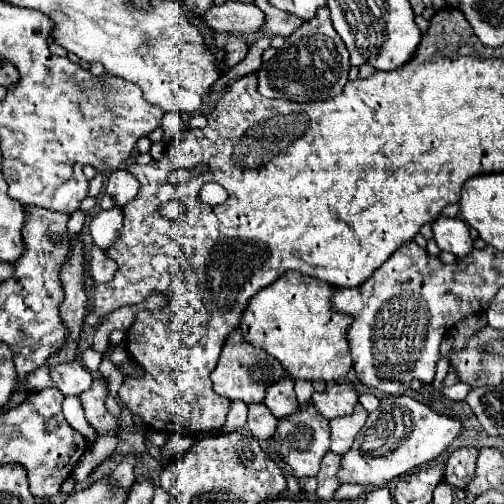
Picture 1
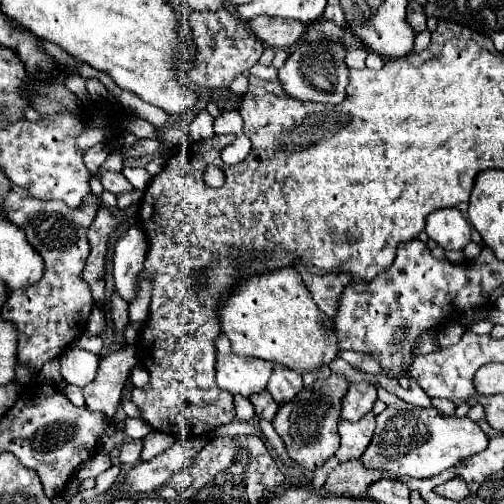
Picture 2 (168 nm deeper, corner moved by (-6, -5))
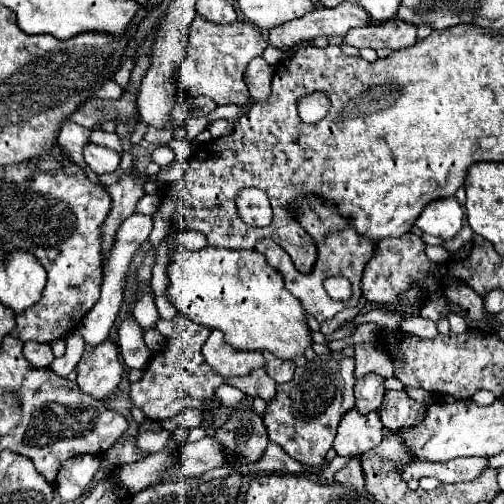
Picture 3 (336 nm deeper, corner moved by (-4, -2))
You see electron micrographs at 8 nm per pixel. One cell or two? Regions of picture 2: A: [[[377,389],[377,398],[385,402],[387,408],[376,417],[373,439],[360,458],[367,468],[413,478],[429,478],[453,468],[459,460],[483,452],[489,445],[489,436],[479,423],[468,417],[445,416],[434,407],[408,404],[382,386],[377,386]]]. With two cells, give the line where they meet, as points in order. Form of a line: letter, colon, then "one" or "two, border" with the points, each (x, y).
A: one

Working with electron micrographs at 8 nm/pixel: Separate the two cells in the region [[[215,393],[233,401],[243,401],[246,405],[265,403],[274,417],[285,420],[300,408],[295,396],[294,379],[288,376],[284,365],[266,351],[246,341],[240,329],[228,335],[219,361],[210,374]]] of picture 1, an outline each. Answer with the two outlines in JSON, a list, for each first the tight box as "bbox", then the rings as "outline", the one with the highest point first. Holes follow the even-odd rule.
[{"bbox":[210,329,288,405],"outline":[[[240,329],[228,335],[225,346],[221,351],[219,361],[210,374],[212,388],[215,393],[233,401],[243,401],[246,405],[262,404],[268,388],[276,381],[284,380],[288,376],[284,365],[266,351],[255,347],[246,341]]]},{"bbox":[262,376,300,421],"outline":[[[286,376],[284,380],[276,381],[276,384],[272,384],[268,388],[262,401],[278,421],[293,416],[293,413],[300,408],[293,389],[293,380],[290,376]]]}]

